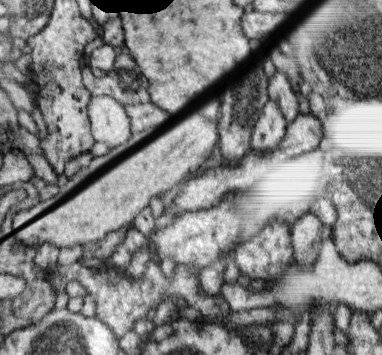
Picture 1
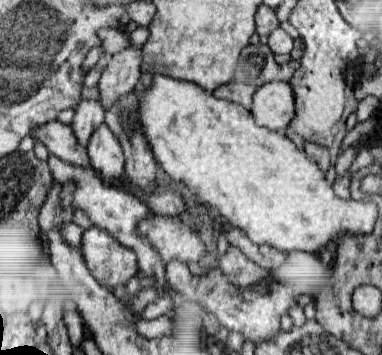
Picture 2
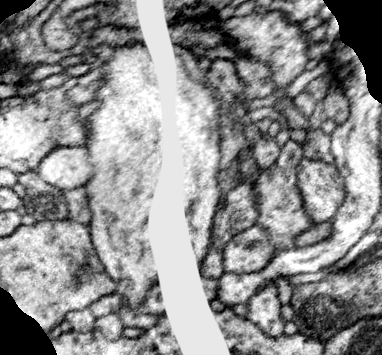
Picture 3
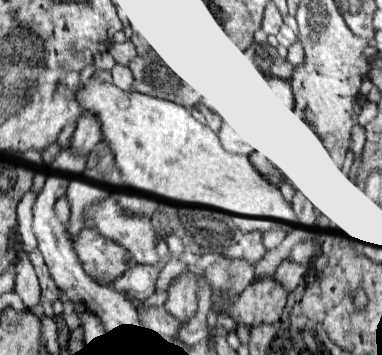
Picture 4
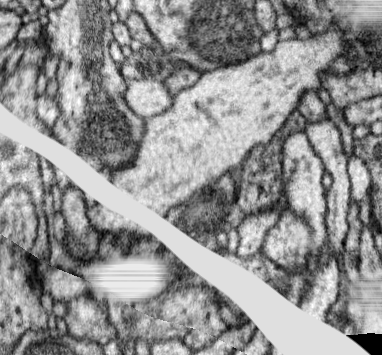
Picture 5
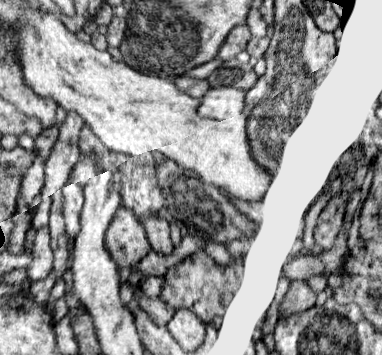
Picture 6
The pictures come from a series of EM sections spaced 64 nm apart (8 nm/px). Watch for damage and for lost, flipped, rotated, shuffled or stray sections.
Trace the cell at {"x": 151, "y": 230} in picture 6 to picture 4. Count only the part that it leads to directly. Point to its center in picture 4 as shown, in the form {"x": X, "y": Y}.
{"x": 134, "y": 233}

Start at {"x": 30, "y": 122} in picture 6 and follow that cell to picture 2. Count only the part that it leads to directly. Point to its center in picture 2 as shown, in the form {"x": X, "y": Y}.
{"x": 60, "y": 140}

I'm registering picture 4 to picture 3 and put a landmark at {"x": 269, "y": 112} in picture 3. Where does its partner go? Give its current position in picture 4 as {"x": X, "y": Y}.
{"x": 198, "y": 259}

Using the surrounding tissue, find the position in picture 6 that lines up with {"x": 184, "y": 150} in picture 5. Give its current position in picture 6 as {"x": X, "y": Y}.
{"x": 212, "y": 144}

